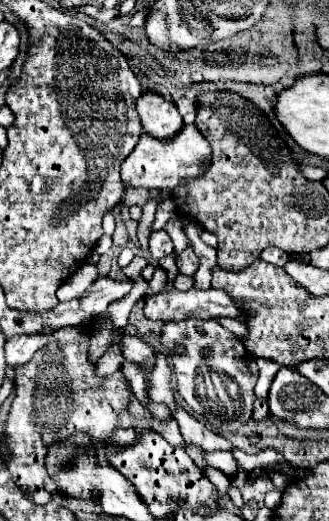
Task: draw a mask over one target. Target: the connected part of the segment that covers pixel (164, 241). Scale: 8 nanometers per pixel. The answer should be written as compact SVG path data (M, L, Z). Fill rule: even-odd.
M158 230L156 234L150 236L150 254L152 254L152 258L156 258L156 260L160 260L160 258L164 258L164 256L176 254L174 242L172 242L172 238L168 236L166 230Z

